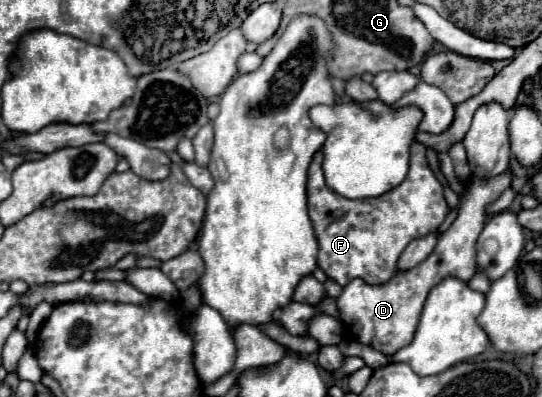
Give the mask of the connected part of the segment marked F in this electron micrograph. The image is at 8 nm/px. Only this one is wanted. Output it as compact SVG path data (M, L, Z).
M419 142L411 146L407 178L397 188L377 198L349 200L339 196L325 184L325 178L319 170L321 162L323 152L319 150L309 166L307 182L309 216L319 240L317 266L341 286L347 286L355 278L361 278L367 284L385 284L395 274L397 258L405 246L415 238L437 232L449 212L443 196L443 184L429 168L425 146Z

